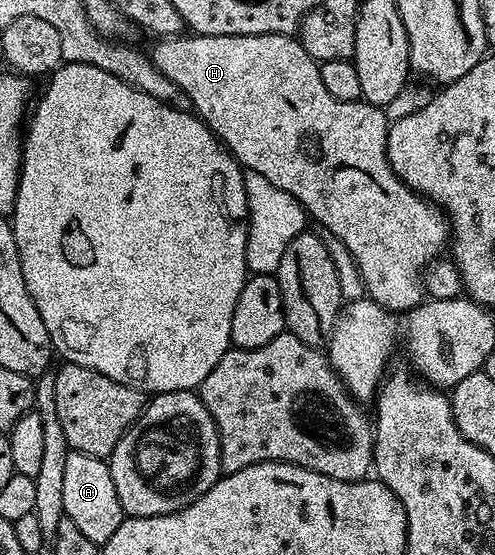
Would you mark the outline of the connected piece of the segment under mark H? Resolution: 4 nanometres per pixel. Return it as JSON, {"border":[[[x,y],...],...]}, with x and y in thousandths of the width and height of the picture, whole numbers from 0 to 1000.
{"border":[[[362,61],[349,68],[327,68],[317,74],[319,81],[299,94],[305,108],[317,123],[331,124],[339,141],[364,155],[372,169],[380,169],[384,195],[404,211],[432,243],[457,261],[457,267],[473,279],[473,286],[489,297],[491,305],[533,314],[541,328],[566,335],[566,342],[582,342],[590,357],[610,366],[620,391],[634,396],[657,416],[679,422],[687,436],[695,436],[699,454],[719,472],[719,479],[731,495],[731,514],[739,519],[739,533],[760,542],[770,555],[782,555],[798,566],[818,566],[842,555],[857,541],[857,492],[879,468],[895,459],[893,445],[905,440],[905,398],[901,384],[883,368],[869,366],[857,353],[834,346],[818,328],[796,312],[784,292],[780,276],[780,240],[784,236],[784,214],[770,193],[760,187],[743,187],[731,180],[711,184],[685,184],[663,169],[655,157],[655,146],[646,141],[642,124],[644,110],[634,108],[618,95],[608,70],[592,63],[568,65],[566,61],[517,61],[515,65],[404,65],[398,61]]]}

